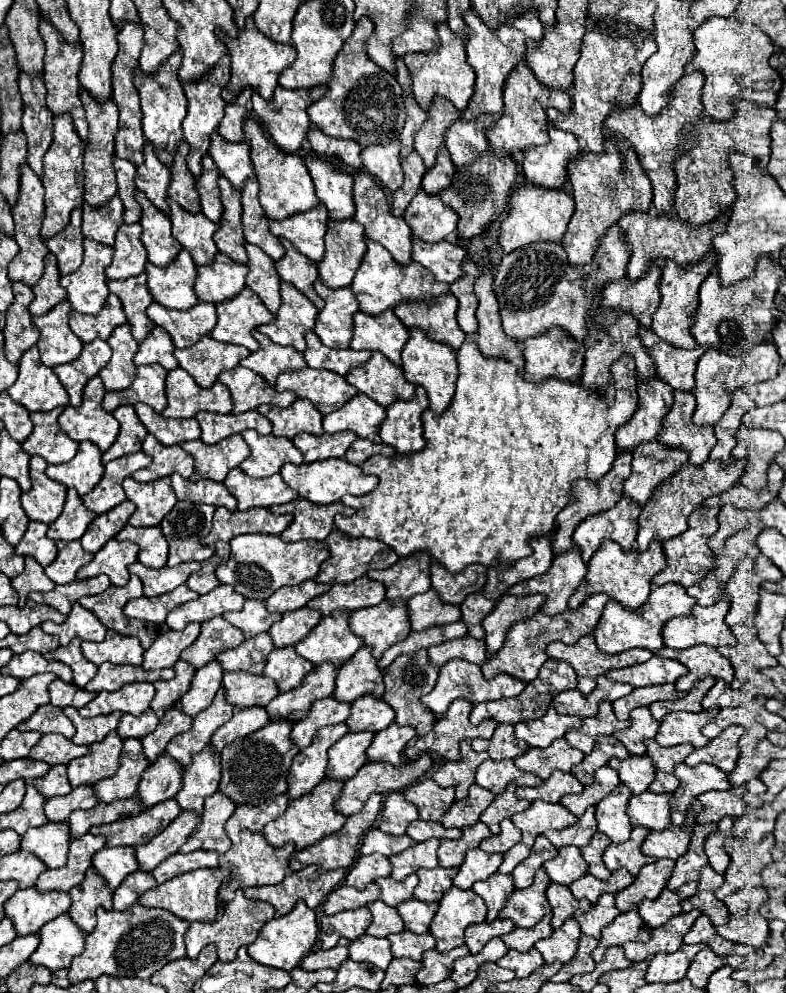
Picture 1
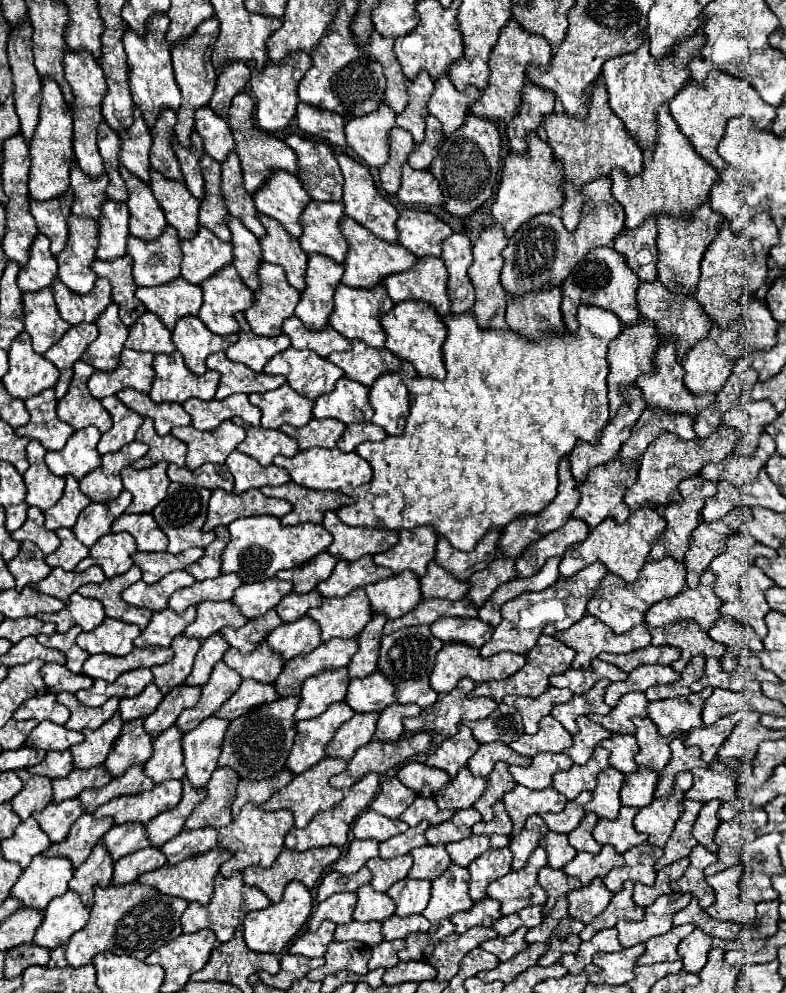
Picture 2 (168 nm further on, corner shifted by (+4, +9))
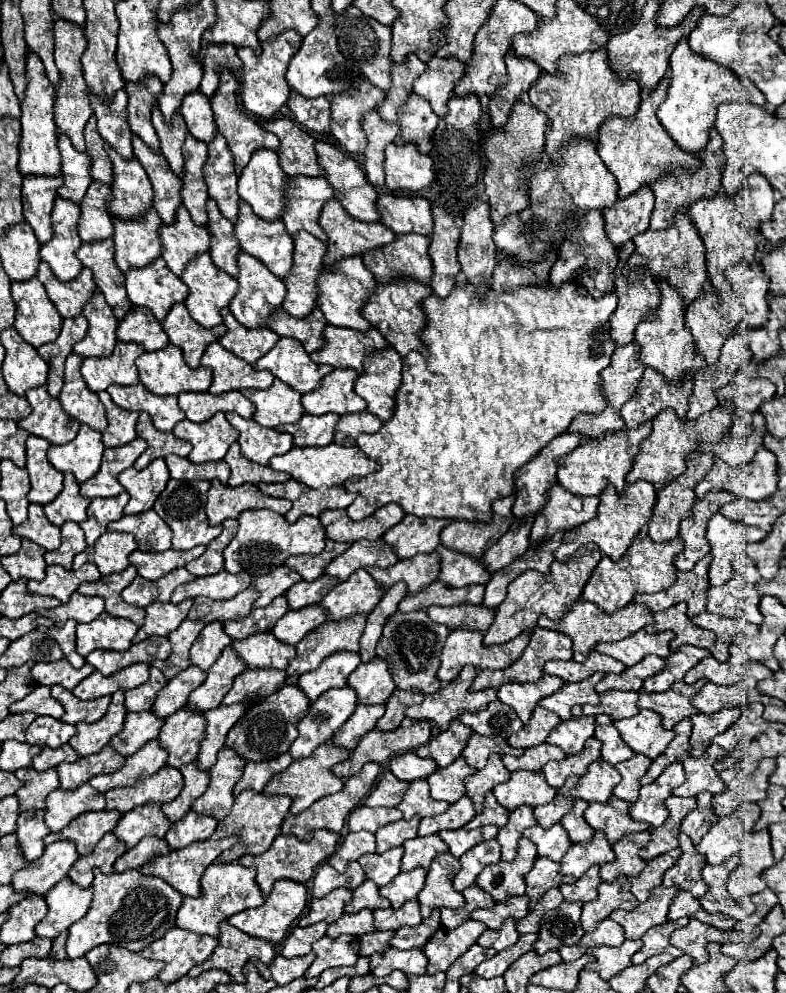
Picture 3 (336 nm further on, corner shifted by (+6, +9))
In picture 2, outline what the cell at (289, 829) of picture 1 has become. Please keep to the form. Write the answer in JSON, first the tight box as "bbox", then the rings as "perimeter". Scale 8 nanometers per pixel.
{"bbox":[263,757,347,827],"perimeter":[[[325,757],[325,759],[321,759],[317,765],[313,765],[311,769],[307,769],[307,771],[295,775],[287,787],[275,791],[275,793],[271,795],[271,799],[263,805],[263,809],[267,809],[267,811],[291,809],[293,815],[295,815],[295,827],[305,827],[305,825],[311,821],[311,817],[313,817],[315,813],[325,811],[325,809],[331,809],[331,807],[335,807],[335,805],[343,799],[343,791],[333,789],[333,787],[329,785],[331,775],[337,775],[337,773],[341,773],[343,769],[347,769],[347,761],[345,761],[345,759]]]}

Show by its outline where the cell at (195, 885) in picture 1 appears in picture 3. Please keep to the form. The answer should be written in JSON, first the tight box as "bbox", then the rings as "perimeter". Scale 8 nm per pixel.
{"bbox":[141,837,235,897],"perimeter":[[[235,837],[193,843],[189,847],[171,851],[169,855],[155,857],[153,861],[141,867],[141,873],[161,877],[183,897],[199,897],[205,867],[213,863],[225,849],[229,849],[233,841]]]}

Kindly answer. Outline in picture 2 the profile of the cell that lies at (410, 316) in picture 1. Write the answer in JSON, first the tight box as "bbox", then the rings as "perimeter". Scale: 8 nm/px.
{"bbox":[383,257,451,317],"perimeter":[[[419,257],[415,267],[383,279],[393,303],[403,299],[423,299],[431,303],[441,317],[451,313],[447,297],[447,269],[439,257]]]}

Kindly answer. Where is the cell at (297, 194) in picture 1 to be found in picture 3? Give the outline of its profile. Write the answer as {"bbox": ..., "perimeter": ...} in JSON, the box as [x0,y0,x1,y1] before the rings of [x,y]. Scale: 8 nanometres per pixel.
{"bbox":[211,69,279,175],"perimeter":[[[227,69],[221,73],[221,85],[217,89],[217,93],[211,97],[211,107],[213,107],[213,113],[215,113],[215,123],[217,123],[217,129],[219,133],[227,139],[227,145],[233,153],[233,161],[235,161],[235,173],[239,175],[245,165],[249,163],[251,155],[257,151],[257,149],[273,149],[277,151],[279,149],[279,141],[273,133],[265,131],[259,123],[255,123],[241,107],[239,103],[239,97],[237,97],[237,91],[239,91],[239,81],[235,79],[233,73],[229,73]]]}

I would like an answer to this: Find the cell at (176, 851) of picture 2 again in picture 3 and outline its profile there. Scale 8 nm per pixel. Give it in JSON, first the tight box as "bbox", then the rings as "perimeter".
{"bbox":[165,811,217,851],"perimeter":[[[189,811],[181,821],[171,825],[171,829],[165,835],[165,841],[171,851],[177,851],[195,841],[209,839],[215,833],[215,827],[217,827],[217,821],[213,817]]]}

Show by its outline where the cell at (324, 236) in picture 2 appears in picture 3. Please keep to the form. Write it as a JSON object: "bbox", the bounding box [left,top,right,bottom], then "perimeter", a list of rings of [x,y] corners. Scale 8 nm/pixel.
{"bbox":[283,177,335,243],"perimeter":[[[293,177],[287,191],[287,211],[283,215],[287,233],[295,237],[299,231],[307,231],[327,243],[319,217],[323,205],[331,199],[335,199],[335,193],[325,177]]]}

